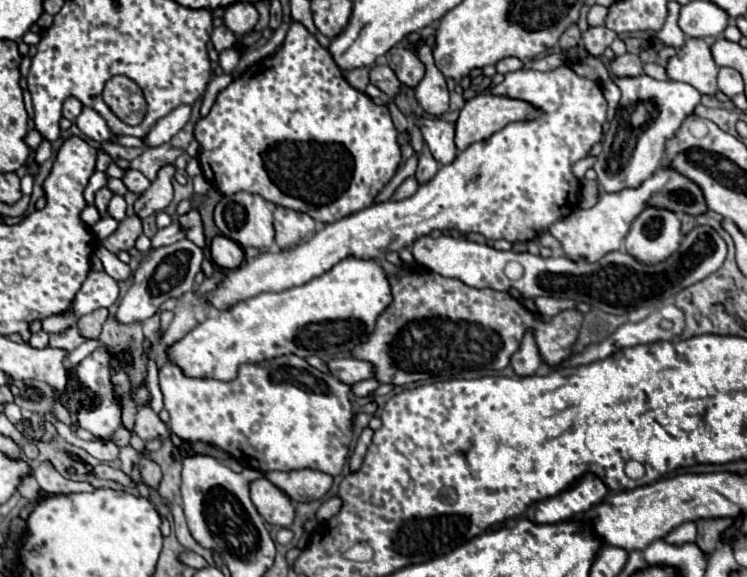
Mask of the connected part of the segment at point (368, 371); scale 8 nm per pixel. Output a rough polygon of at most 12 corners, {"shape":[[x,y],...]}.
{"shape":[[336,358],[328,366],[350,386],[376,376],[376,366],[358,358]]}

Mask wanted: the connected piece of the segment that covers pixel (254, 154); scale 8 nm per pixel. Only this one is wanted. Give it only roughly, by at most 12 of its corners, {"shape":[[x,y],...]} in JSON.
{"shape":[[292,22],[194,126],[204,178],[334,222],[400,164]]}

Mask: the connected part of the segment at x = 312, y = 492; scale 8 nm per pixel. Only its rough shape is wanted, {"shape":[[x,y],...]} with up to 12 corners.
{"shape":[[318,470],[268,472],[292,502],[320,500],[332,478]]}

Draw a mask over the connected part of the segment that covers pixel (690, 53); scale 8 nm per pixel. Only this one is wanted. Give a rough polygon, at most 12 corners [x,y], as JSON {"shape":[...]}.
{"shape":[[688,38],[666,70],[700,94],[718,90],[710,44]]}

